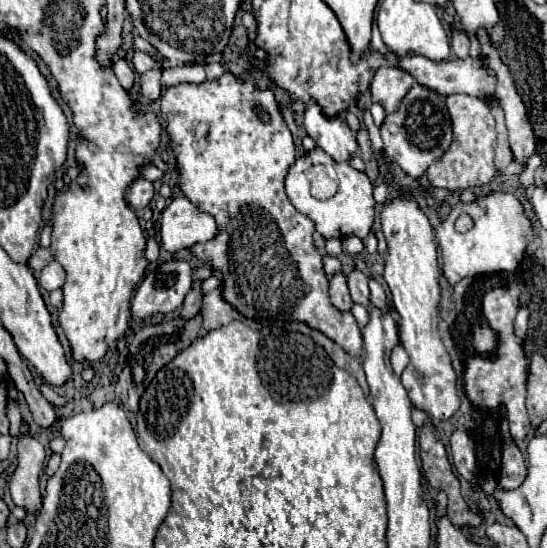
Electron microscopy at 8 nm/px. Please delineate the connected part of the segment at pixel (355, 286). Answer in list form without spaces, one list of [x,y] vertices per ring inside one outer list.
[[[353,271],[353,273],[349,273],[347,283],[349,283],[351,299],[359,305],[369,307],[369,285],[367,285],[369,279],[367,279],[367,275],[361,273],[361,271]]]

